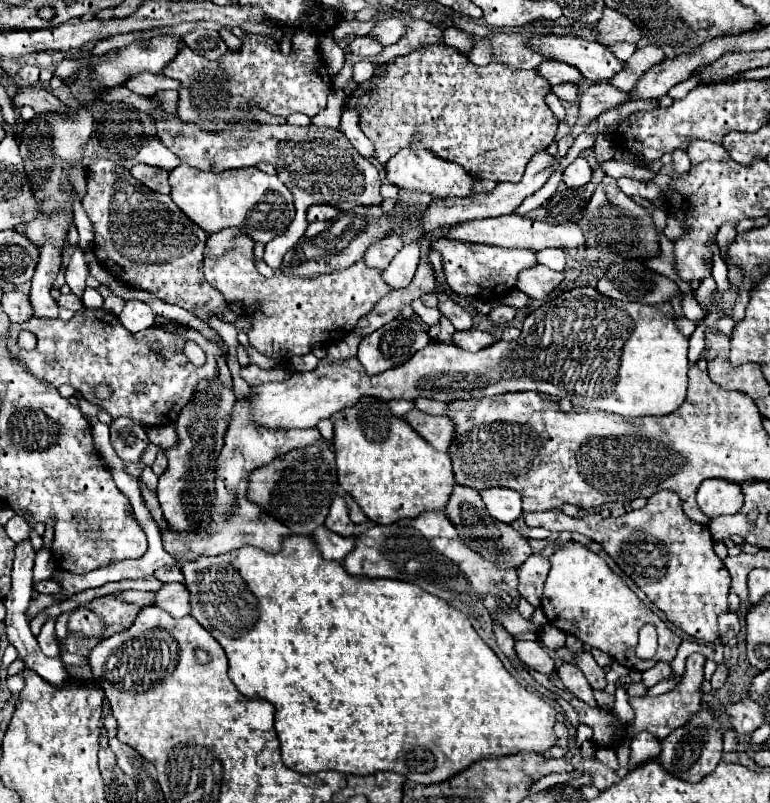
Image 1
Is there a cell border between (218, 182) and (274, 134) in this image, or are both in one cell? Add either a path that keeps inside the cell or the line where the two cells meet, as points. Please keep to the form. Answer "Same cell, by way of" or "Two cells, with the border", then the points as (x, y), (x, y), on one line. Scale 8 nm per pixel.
Two cells, with the border (181, 162), (200, 171), (214, 173), (227, 171), (228, 169), (256, 166)

